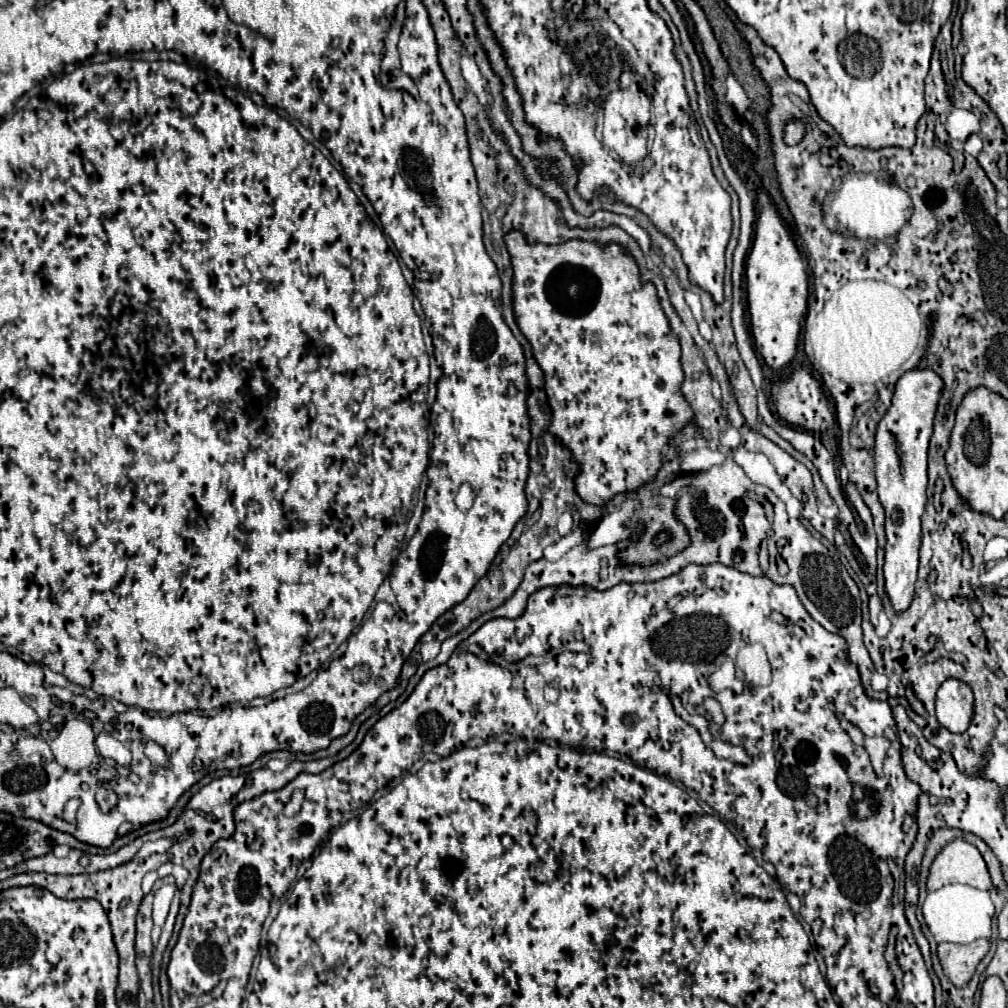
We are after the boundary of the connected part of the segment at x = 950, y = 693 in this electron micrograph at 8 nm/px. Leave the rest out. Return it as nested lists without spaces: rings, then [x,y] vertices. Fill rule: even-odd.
[[[948,678],[936,694],[936,716],[950,732],[964,732],[968,720],[972,720],[972,690],[956,680]]]

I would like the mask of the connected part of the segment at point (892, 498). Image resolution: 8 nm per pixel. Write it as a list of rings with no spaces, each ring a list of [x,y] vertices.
[[[910,370],[900,376],[894,388],[892,406],[880,420],[874,445],[877,492],[886,510],[886,562],[883,573],[886,592],[896,612],[908,608],[912,602],[914,582],[918,573],[918,548],[920,548],[920,516],[926,504],[926,456],[932,438],[934,416],[944,380],[934,370]]]

